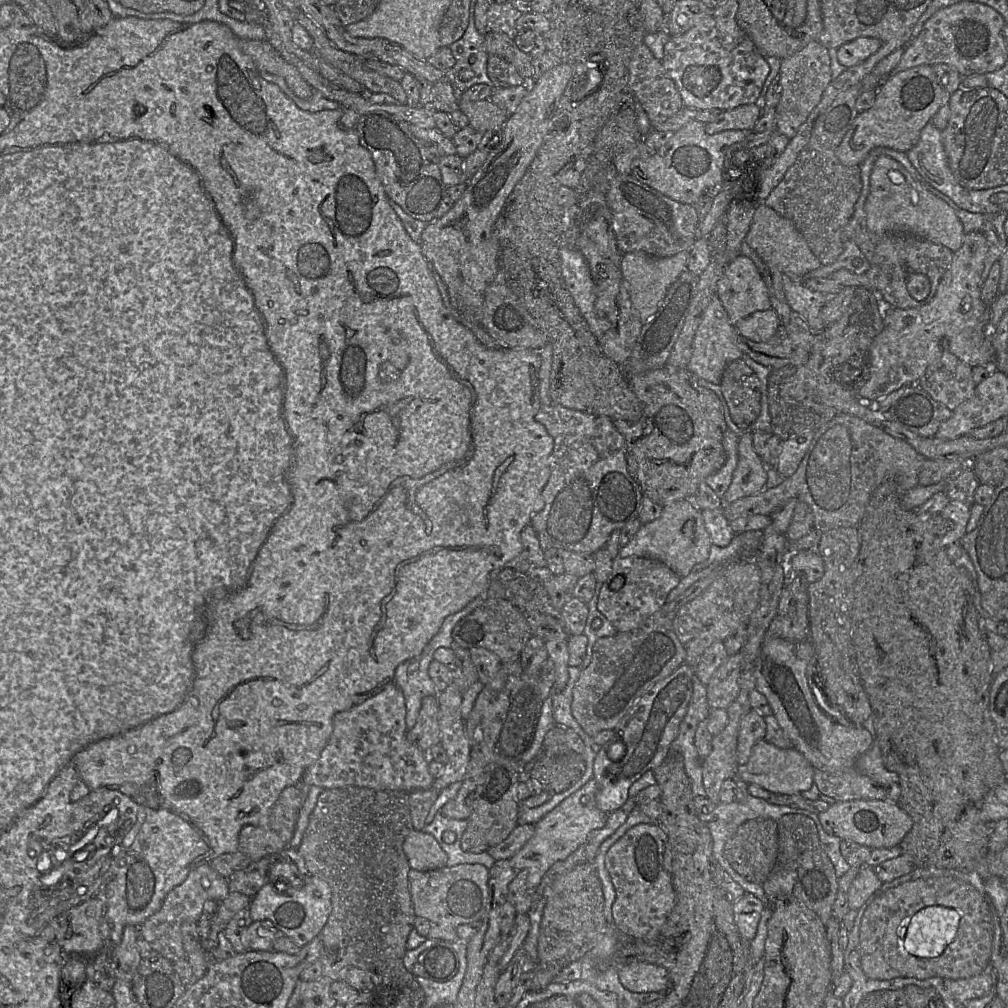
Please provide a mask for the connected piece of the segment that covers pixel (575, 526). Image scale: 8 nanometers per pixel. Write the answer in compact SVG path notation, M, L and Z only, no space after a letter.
M560 404L542 405L535 420L545 426L554 439L554 448L550 455L551 475L542 491L545 505L532 517L530 524L536 530L544 551L553 548L595 554L606 546L614 530L621 530L639 518L644 493L629 471L625 437L609 417L566 408Z

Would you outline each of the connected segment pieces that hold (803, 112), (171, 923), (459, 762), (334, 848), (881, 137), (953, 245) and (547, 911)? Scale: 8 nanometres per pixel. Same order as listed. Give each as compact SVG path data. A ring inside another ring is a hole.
M811 41L795 54L781 59L781 96L776 106L776 130L792 139L818 105L832 80L828 48L819 41Z
M210 863L195 867L184 882L167 894L161 908L139 926L143 947L160 953L171 962L186 958L181 925L187 921L197 923L206 901L214 900L219 903L229 894L228 879L218 873Z
M452 682L437 698L441 745L447 753L447 762L443 774L435 779L432 788L442 791L450 784L465 778L471 749L461 713L463 693Z
M356 786L327 789L320 793L315 808L310 815L309 824L297 850L305 860L309 874L323 879L332 889L332 912L329 915L324 928L318 935L322 941L322 949L319 960L323 966L324 977L332 980L341 980L343 971L349 967L375 970L388 960L403 959L405 953L408 951L407 940L409 934L414 930L414 920L416 915L410 893L409 872L411 867L408 858L403 851L403 843L413 829L409 793L390 790L374 790Z
M919 65L887 76L879 86L873 106L859 112L836 150L844 166L860 166L875 147L907 152L919 140L921 130L947 104L948 94L939 84L932 66Z
M881 155L870 175L870 192L865 202L866 225L875 234L907 233L941 244L953 252L964 240L964 229L954 208L927 190L902 164Z
M593 862L578 864L557 877L547 890L538 938L541 962L535 969L532 990L543 990L564 967L580 960L598 943L608 925L604 915L602 884Z

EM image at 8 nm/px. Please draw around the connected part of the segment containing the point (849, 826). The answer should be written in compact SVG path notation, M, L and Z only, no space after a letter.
M883 800L836 801L817 815L827 834L871 849L898 846L913 826L912 818L898 803Z

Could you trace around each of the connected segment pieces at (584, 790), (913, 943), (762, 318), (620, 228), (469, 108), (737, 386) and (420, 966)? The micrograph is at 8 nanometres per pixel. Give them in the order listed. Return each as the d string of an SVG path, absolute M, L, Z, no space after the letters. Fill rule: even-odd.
M592 777L577 792L558 804L552 811L545 815L535 824L532 837L510 860L511 866L516 870L527 871L528 891L536 889L542 877L548 869L557 861L566 859L578 847L583 845L588 835L602 828L607 821L607 814L596 805L598 784Z
M934 905L912 916L903 931L906 951L921 958L938 957L955 938L960 922L957 910Z
M770 308L752 313L735 326L740 335L754 342L766 342L776 334L780 321L776 311Z
M633 174L615 175L606 193L606 202L613 215L616 246L622 254L643 251L657 258L671 257L690 251L698 238L701 216L695 205L673 200Z
M459 99L459 109L467 116L469 125L479 132L502 130L509 114L491 99L467 101Z
M740 358L726 367L720 385L734 420L741 428L750 427L761 410L760 380L756 373Z
M459 939L455 941L436 941L436 944L424 951L418 957L411 972L415 977L427 977L436 981L448 981L452 979L459 969L459 957L457 954L457 948L459 943L466 943Z

